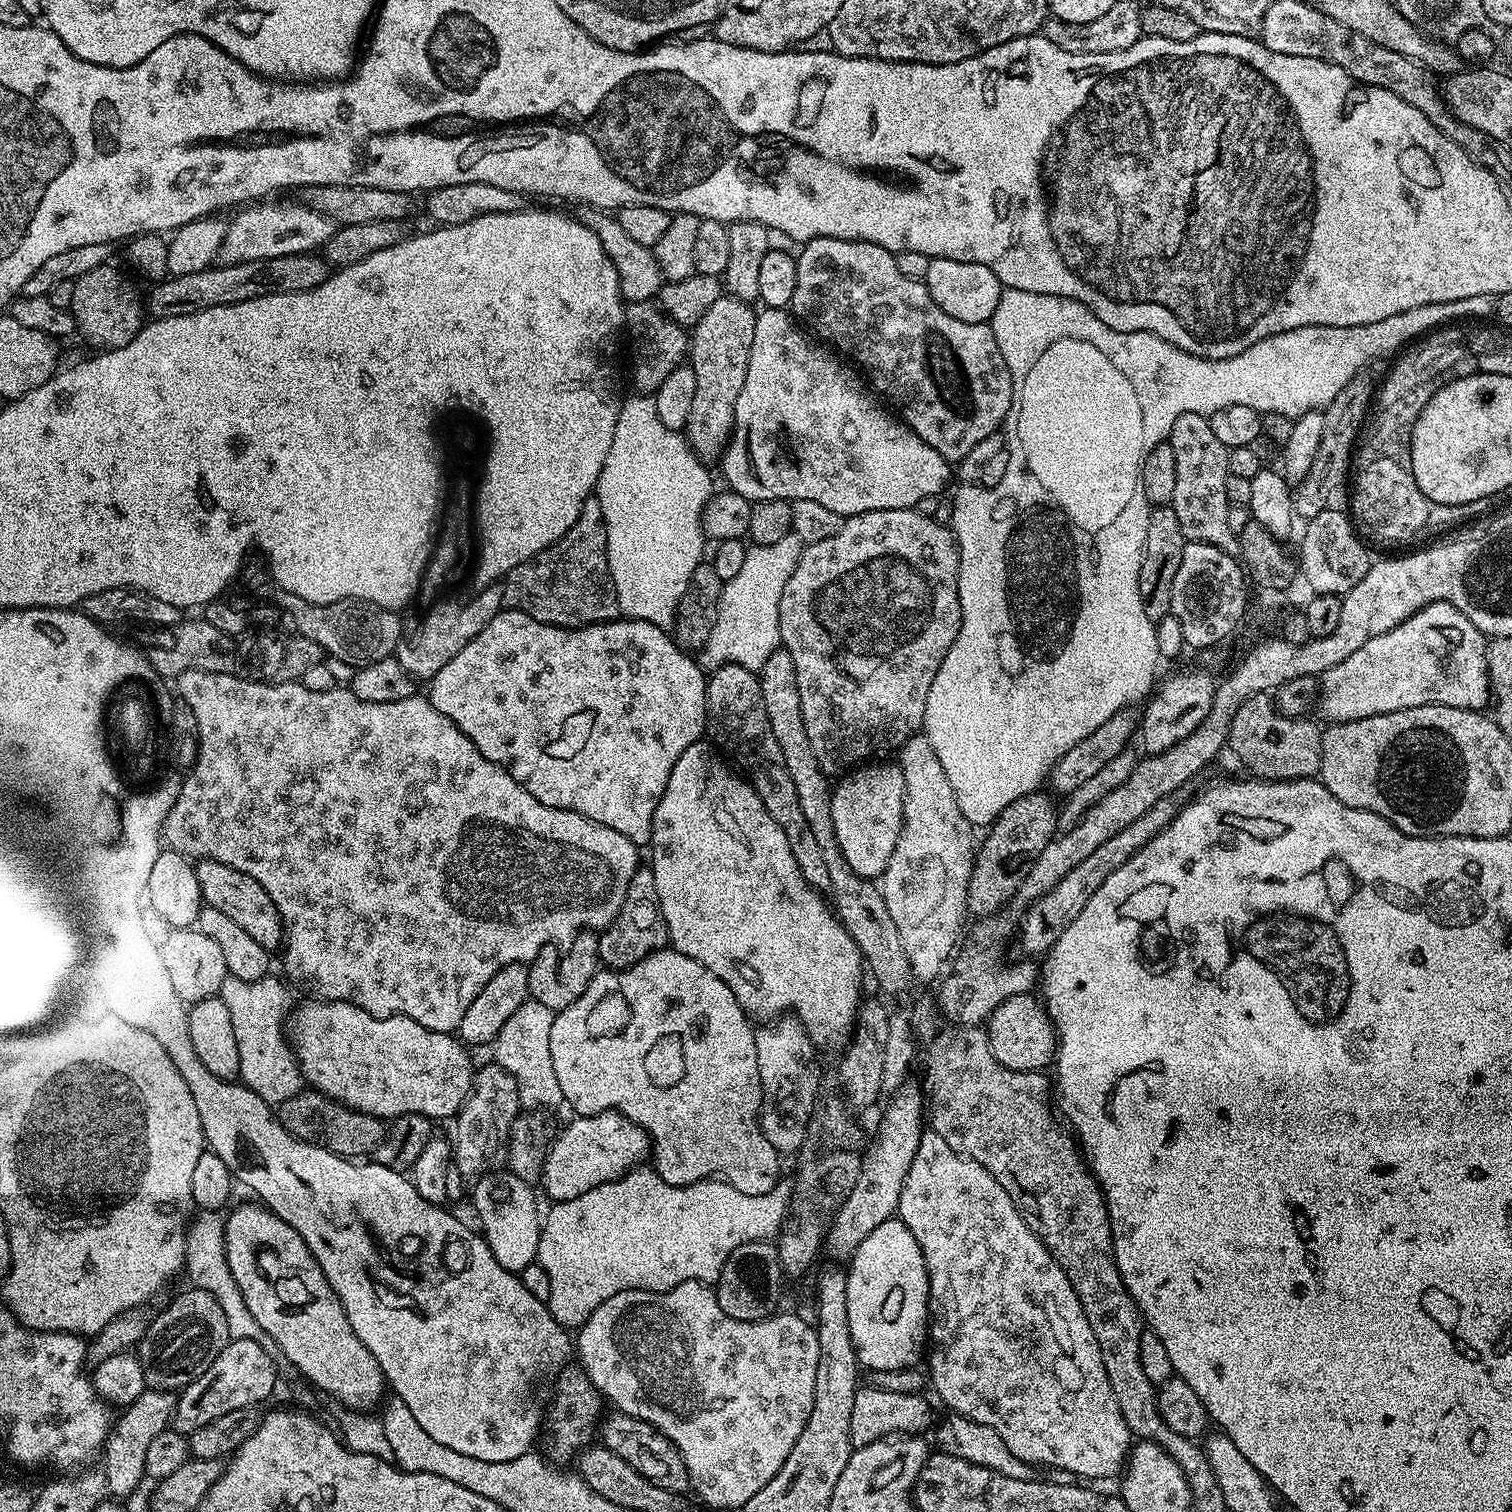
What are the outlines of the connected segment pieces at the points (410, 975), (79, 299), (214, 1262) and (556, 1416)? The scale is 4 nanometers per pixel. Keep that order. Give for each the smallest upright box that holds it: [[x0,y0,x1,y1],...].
[[162,668,638,1033],[70,262,146,350],[184,1210,265,1341],[542,1367,602,1462]]

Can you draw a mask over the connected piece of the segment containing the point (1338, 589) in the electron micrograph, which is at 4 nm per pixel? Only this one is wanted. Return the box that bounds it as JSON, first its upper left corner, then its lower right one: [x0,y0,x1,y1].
[1298,510,1374,598]

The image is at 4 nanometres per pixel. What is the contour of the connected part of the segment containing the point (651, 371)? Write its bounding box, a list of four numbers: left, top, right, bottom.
[626,302,690,395]

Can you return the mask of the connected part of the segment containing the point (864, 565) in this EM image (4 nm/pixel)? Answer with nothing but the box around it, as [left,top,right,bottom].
[778,508,960,778]

